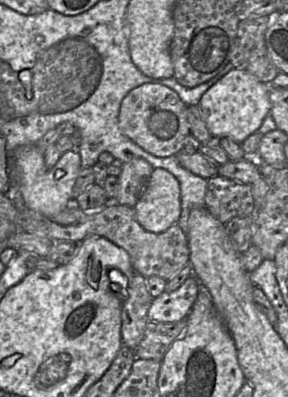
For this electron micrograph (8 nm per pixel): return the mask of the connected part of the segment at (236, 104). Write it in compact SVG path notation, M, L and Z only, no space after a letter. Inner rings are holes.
M232 69L201 97L198 107L207 129L213 138L230 138L241 144L258 131L264 118L271 110L270 85L261 82L245 70Z

